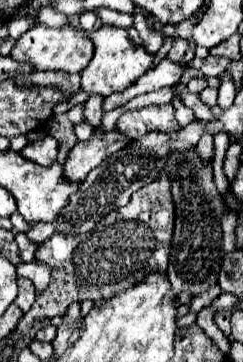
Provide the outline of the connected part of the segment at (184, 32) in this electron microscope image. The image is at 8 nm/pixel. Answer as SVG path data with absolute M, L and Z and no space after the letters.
M190 17L186 20L181 21L177 24L177 31L172 35L172 37L175 39L177 37L180 37L185 40L189 40L192 34L192 30L194 28L195 22L193 17Z

